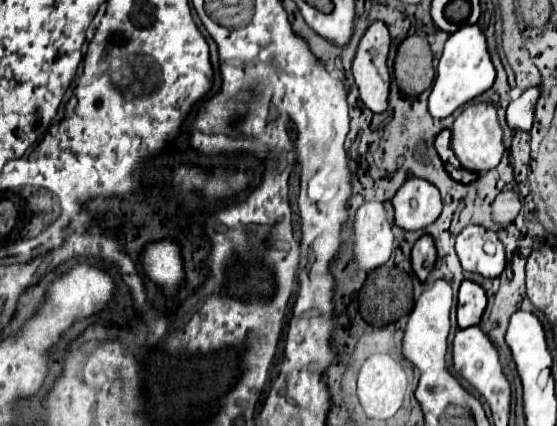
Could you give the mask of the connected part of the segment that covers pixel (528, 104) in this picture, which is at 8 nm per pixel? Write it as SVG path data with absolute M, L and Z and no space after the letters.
M532 86L518 100L510 102L506 118L508 118L508 124L512 128L518 128L518 130L530 130L532 128L534 108L536 108L538 96L540 96L540 86Z

